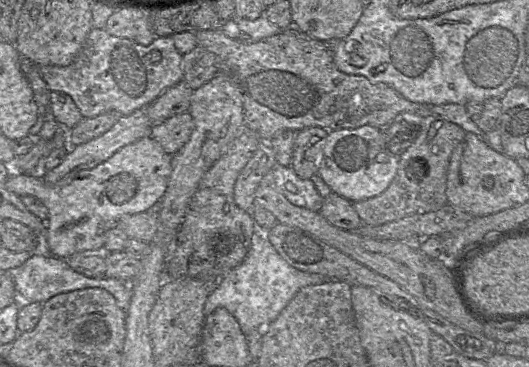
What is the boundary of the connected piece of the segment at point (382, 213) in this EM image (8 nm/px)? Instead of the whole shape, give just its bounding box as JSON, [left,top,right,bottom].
[352,115,466,225]

